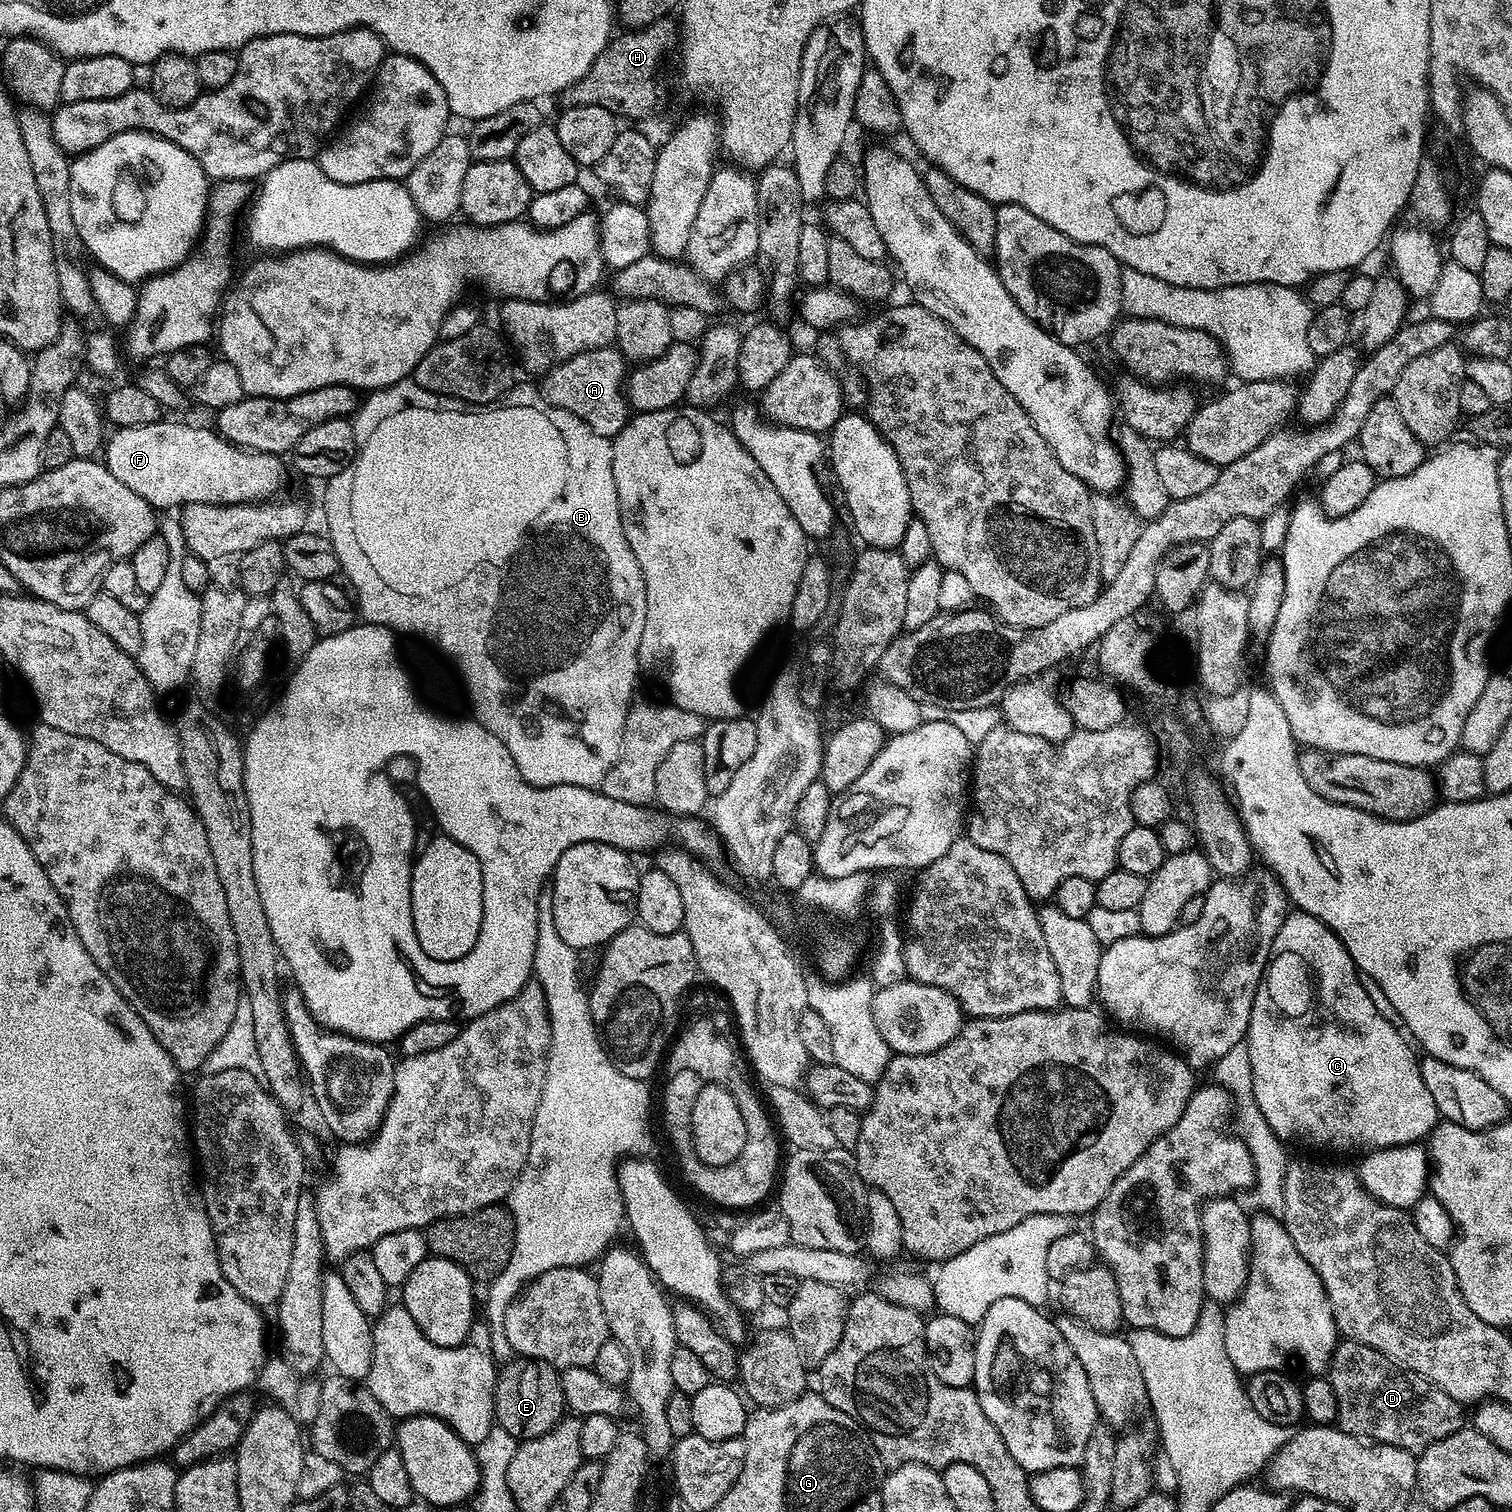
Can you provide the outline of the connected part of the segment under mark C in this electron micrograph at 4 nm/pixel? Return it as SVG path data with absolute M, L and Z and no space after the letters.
M1299 910L1289 911L1285 915L1282 926L1274 938L1274 946L1268 955L1264 976L1256 987L1246 1043L1250 1050L1250 1070L1254 1078L1254 1098L1258 1102L1258 1110L1262 1110L1262 1118L1270 1122L1270 1130L1274 1130L1274 1134L1282 1142L1305 1140L1308 1144L1329 1144L1332 1148L1362 1148L1361 1150L1400 1147L1403 1144L1423 1141L1438 1123L1434 1097L1431 1096L1430 1090L1426 1090L1426 1082L1422 1082L1420 1060L1418 1055L1416 1056L1417 1049L1409 1043L1405 1033L1397 1025L1386 1022L1386 1018L1378 1014L1378 1006L1370 1002L1368 988L1358 975L1357 966L1350 958L1346 946L1316 916Z

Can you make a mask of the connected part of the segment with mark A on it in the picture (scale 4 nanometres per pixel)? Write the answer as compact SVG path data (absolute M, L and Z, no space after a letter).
M611 346L590 349L588 352L579 353L576 357L562 362L542 376L538 387L544 397L545 404L552 404L556 408L573 412L575 416L582 418L582 422L586 422L586 426L590 426L590 430L594 430L597 436L611 438L620 433L627 426L630 419L628 398L624 394L625 383L626 361L619 351Z

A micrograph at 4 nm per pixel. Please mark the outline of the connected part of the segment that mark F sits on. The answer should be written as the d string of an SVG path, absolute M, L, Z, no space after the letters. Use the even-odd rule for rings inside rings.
M161 418L150 426L116 428L113 436L111 433L107 437L102 460L118 482L130 486L134 494L146 498L146 502L157 510L176 510L186 504L243 504L273 499L284 484L284 464L280 461L283 459L275 452L249 452L239 448L208 428L175 424L168 418Z

